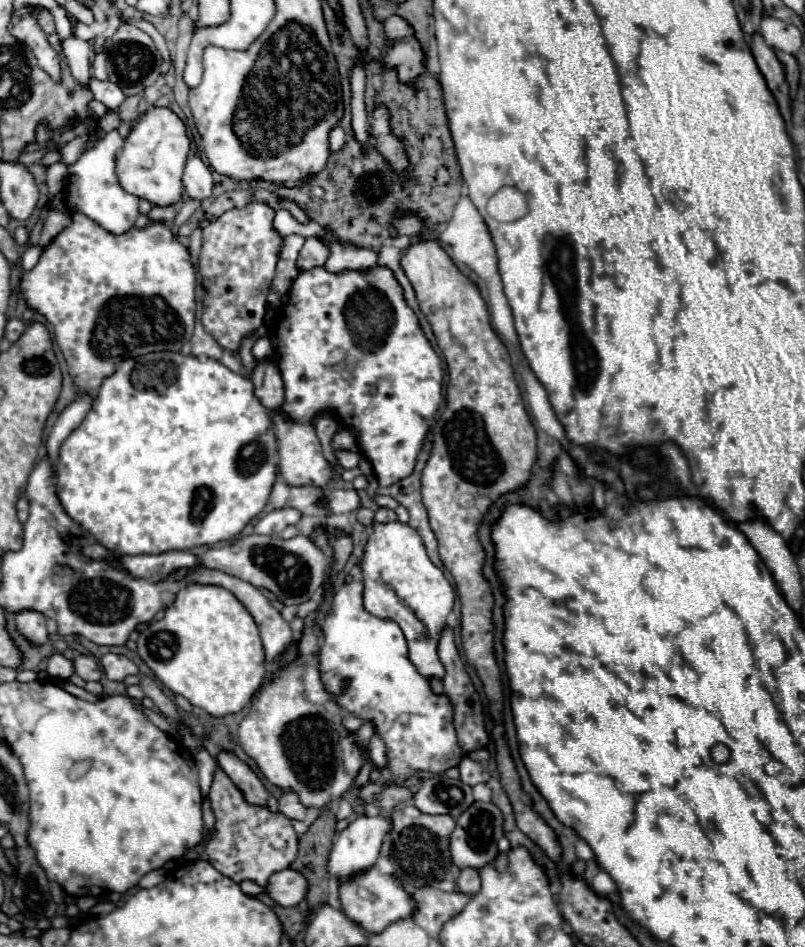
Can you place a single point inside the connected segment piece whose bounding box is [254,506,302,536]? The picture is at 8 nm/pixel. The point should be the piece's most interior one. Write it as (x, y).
(272, 524)

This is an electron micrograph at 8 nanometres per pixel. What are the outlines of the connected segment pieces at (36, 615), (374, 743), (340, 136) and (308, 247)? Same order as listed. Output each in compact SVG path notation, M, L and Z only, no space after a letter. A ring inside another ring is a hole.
M24 610L16 614L16 628L18 632L34 646L40 646L48 640L46 632L46 616L34 610Z
M374 734L370 739L369 752L374 766L380 769L386 765L388 760L386 756L386 745L377 734Z
M334 126L332 130L330 130L330 150L332 152L338 152L342 146L344 146L344 142L346 142L346 134L344 134L344 130L340 128L340 126Z
M306 238L306 244L300 250L300 256L296 260L296 268L310 270L314 266L324 266L328 254L330 254L330 250L318 238Z

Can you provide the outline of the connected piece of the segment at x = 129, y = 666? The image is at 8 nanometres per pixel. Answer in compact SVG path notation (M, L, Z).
M106 654L100 658L100 664L102 664L106 678L114 682L122 682L126 676L138 674L138 666L120 654Z

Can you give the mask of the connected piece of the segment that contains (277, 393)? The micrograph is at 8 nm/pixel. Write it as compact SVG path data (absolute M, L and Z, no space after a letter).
M272 360L256 362L252 384L256 388L256 398L262 402L262 406L270 412L280 412L284 404L284 384L282 376Z

